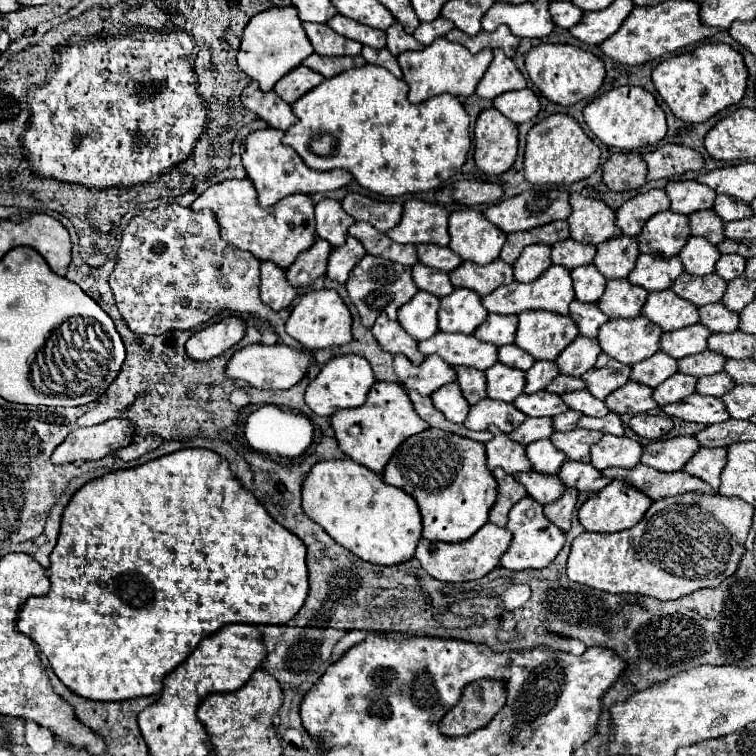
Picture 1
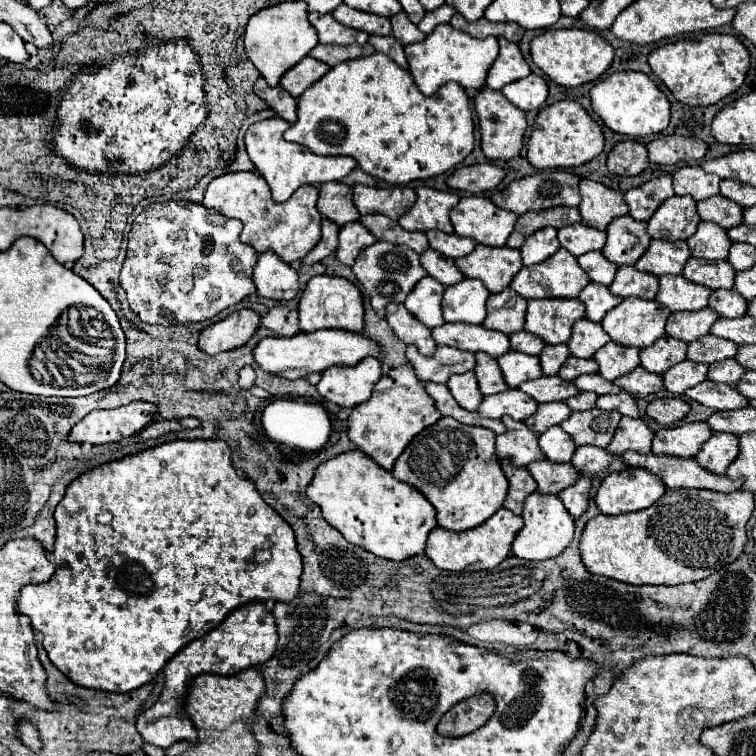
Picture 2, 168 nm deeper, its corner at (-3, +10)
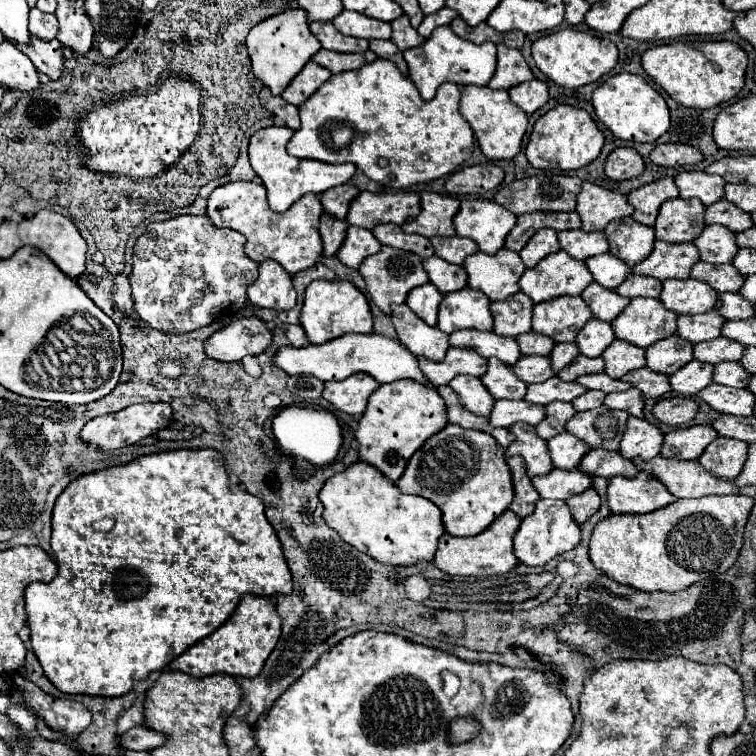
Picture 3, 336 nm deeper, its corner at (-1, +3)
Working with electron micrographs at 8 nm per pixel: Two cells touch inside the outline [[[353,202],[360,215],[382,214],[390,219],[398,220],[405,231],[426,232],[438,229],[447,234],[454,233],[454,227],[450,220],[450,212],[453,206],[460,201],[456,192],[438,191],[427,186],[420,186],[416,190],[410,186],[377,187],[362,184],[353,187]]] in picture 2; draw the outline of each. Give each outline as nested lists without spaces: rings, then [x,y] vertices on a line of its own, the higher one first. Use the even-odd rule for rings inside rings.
[[[358,184],[353,187],[352,198],[360,215],[377,213],[399,220],[399,217],[413,208],[417,193],[410,186],[381,188]]]
[[[427,186],[418,187],[416,193],[417,201],[413,208],[399,217],[398,223],[401,228],[405,231],[421,232],[438,229],[453,234],[450,212],[460,201],[459,195],[452,190],[438,191]]]

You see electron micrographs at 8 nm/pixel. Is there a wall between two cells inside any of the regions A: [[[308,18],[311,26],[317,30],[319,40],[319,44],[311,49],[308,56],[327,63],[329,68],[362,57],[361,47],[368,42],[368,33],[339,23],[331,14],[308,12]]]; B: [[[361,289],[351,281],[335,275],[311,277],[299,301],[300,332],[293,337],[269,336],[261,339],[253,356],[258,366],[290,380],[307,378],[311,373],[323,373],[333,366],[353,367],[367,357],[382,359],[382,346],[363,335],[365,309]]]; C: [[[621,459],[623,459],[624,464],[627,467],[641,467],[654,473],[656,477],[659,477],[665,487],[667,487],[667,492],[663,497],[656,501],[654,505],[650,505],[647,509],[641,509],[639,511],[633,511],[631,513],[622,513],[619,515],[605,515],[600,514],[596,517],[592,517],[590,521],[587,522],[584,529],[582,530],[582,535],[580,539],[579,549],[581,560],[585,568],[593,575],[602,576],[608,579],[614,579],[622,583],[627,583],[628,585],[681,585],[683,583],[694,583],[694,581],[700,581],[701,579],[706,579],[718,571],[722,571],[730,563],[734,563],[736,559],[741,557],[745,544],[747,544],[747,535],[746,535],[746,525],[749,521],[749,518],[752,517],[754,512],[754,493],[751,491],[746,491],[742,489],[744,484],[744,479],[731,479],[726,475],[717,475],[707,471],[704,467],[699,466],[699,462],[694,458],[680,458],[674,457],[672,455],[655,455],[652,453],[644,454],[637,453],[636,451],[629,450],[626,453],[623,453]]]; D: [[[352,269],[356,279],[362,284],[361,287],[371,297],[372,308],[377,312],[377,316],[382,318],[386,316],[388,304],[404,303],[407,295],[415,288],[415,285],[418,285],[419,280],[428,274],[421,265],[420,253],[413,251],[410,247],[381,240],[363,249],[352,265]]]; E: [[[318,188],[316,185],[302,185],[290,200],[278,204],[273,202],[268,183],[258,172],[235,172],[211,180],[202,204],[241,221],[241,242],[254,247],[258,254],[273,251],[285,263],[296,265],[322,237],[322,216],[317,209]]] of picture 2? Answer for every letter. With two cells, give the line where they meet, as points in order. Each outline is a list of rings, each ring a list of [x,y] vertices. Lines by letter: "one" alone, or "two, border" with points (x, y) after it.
A: two, border (319, 43), (343, 45), (358, 43), (361, 46)
B: two, border (300, 332), (310, 332), (323, 328), (342, 328), (354, 332), (362, 332)
C: two, border (741, 489), (738, 488), (731, 492), (720, 492), (707, 488), (668, 490)
D: one
E: one

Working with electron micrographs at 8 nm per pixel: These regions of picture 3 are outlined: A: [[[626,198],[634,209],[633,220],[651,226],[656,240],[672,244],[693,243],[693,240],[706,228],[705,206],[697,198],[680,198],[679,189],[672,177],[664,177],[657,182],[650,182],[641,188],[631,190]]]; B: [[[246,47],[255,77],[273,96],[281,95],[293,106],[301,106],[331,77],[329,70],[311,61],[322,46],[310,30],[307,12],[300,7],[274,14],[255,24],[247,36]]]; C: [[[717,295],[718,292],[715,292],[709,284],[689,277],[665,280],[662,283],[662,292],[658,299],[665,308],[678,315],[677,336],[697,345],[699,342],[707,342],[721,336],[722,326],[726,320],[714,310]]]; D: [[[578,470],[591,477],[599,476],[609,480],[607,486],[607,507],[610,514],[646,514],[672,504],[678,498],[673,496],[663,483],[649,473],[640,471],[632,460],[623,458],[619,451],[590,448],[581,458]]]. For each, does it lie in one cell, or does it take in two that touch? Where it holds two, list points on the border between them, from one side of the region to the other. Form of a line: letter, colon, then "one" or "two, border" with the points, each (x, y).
A: two, border (678, 197), (668, 199), (658, 209), (653, 226)
B: two, border (310, 61), (290, 80), (280, 94)
C: two, border (713, 309), (711, 308), (701, 313), (678, 315)
D: two, border (639, 471), (632, 477), (615, 475), (608, 479)

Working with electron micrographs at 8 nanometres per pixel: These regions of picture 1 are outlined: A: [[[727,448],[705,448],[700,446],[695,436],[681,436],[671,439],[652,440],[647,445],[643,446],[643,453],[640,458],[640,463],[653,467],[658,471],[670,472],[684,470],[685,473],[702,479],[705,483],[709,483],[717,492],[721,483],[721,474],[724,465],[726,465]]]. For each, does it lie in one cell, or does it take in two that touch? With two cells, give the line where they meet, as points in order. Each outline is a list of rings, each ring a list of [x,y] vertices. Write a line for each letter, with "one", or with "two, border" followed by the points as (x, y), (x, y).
A: two, border (700, 446), (685, 463), (683, 469)

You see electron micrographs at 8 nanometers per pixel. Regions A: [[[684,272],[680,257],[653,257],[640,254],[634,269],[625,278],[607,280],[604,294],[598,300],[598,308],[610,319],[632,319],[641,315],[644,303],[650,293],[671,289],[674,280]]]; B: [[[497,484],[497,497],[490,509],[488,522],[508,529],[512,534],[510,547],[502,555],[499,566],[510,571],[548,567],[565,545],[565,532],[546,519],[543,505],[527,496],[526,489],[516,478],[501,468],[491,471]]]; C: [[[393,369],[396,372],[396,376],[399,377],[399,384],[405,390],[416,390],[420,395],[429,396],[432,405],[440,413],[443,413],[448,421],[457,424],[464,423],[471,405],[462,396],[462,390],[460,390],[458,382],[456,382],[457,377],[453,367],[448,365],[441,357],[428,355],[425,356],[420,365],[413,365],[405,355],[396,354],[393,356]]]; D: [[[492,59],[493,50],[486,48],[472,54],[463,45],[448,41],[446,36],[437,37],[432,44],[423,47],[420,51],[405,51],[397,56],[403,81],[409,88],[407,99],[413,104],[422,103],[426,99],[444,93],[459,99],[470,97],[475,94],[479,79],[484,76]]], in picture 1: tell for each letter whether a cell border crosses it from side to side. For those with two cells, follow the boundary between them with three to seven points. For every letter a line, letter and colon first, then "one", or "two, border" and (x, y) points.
A: two, border (625, 277), (628, 281), (641, 286), (648, 294)
B: two, border (527, 496), (521, 498), (510, 509), (505, 527)
C: two, border (455, 382), (447, 382), (428, 395)
D: one

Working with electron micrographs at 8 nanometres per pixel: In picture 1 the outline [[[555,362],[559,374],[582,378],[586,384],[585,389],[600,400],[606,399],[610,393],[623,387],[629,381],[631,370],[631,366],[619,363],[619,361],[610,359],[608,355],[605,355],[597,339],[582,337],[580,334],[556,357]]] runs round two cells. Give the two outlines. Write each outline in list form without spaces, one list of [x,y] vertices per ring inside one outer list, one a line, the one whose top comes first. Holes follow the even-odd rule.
[[[578,334],[555,359],[559,374],[581,378],[583,373],[595,366],[600,352],[602,348],[597,339],[589,339]]]
[[[600,352],[592,369],[583,373],[581,378],[592,396],[604,400],[610,393],[617,391],[629,381],[631,366],[610,359],[604,352]]]

